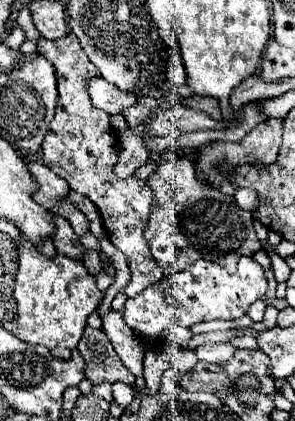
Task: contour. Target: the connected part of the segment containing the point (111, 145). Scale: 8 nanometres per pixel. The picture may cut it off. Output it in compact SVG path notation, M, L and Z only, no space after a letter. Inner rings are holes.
M69 32L61 40L39 38L37 52L53 64L59 90L55 118L49 124L43 140L43 164L49 166L57 176L65 178L71 190L89 196L99 208L109 240L127 256L129 262L131 282L121 292L125 296L137 296L139 292L149 288L149 284L159 282L163 276L161 268L151 258L151 252L143 238L145 220L149 218L149 206L153 204L153 192L149 192L147 182L137 180L135 176L119 180L113 174L119 146L117 134L109 124L109 114L93 108L89 94L85 92L85 80L89 80L89 76L97 76L99 72L97 68L93 68L93 64L89 64L85 52L81 52L77 36Z

